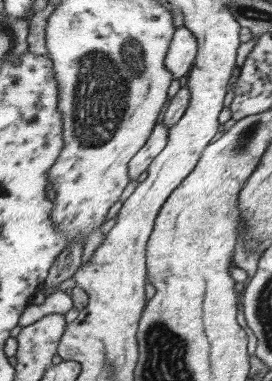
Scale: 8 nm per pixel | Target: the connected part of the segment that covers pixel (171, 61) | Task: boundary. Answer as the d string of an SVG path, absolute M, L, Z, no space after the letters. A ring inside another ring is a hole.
M177 28L164 59L164 66L171 72L172 79L180 79L194 64L197 41L187 28Z

